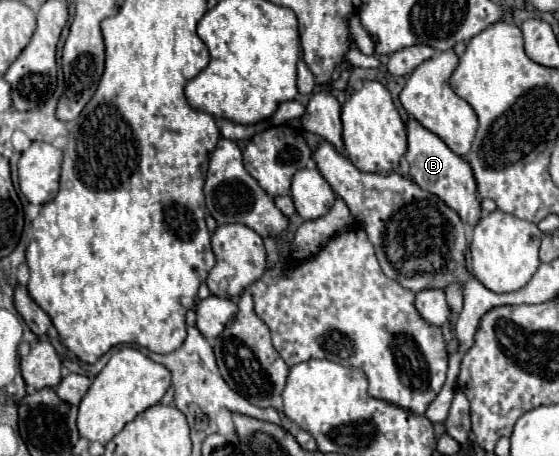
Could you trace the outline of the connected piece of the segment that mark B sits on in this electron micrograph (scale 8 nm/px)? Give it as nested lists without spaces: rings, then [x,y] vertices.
[[[410,120],[406,130],[408,130],[408,150],[406,150],[404,158],[410,164],[412,180],[420,188],[442,198],[452,210],[456,210],[460,214],[460,218],[464,222],[468,222],[470,226],[476,226],[478,218],[482,214],[482,206],[480,206],[478,188],[474,182],[474,174],[470,170],[470,164],[462,156],[454,154],[436,134],[432,134],[424,126],[420,126],[416,120]]]

